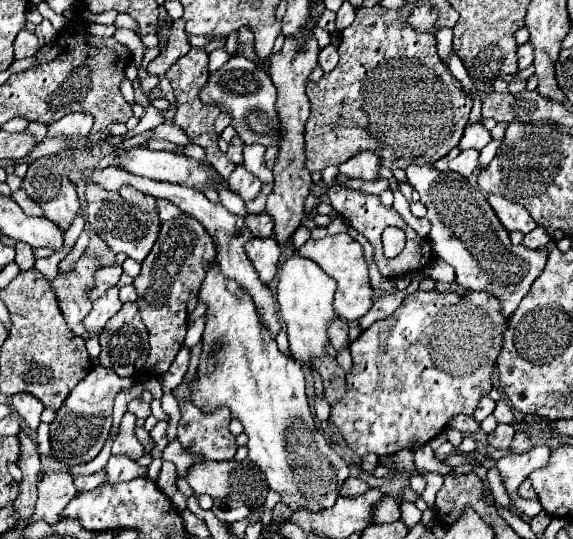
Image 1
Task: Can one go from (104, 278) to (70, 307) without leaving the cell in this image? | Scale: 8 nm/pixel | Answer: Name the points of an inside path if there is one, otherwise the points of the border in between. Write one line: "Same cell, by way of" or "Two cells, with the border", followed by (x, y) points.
Two cells, with the border (92, 302), (91, 300), (88, 300), (87, 293), (88, 290), (91, 290), (91, 287), (95, 286), (94, 274), (101, 267)

